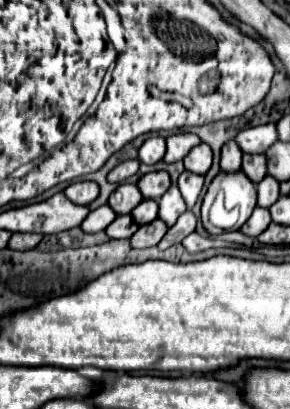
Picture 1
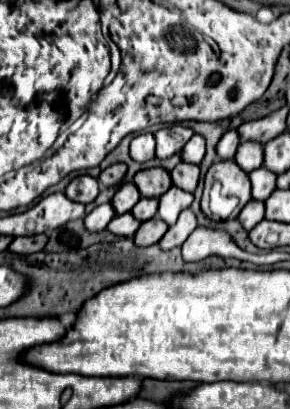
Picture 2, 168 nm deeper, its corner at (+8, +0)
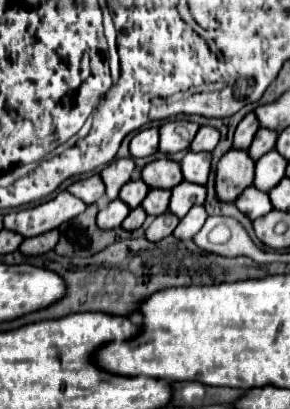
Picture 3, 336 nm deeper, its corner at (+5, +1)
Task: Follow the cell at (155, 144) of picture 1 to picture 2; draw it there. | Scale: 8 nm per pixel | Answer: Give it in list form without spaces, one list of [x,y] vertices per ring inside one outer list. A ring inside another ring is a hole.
[[[142,133],[142,135],[134,137],[130,143],[130,157],[138,163],[154,159],[154,135]]]

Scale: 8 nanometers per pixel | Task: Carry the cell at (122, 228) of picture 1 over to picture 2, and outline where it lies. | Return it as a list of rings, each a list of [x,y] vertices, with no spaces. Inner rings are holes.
[[[124,213],[124,215],[116,215],[112,219],[112,223],[108,223],[108,231],[120,237],[130,237],[136,233],[136,229],[140,227],[140,223],[132,217],[132,213]]]

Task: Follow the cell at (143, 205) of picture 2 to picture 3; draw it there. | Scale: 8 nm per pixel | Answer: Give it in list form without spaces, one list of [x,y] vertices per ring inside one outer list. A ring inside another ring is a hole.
[[[151,190],[145,200],[143,200],[143,208],[147,214],[163,214],[169,208],[169,198],[171,198],[171,190]]]

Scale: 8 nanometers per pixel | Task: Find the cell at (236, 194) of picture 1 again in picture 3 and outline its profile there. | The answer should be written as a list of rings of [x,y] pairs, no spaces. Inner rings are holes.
[[[229,150],[217,164],[215,190],[223,202],[233,202],[247,186],[253,184],[255,162],[247,150]]]

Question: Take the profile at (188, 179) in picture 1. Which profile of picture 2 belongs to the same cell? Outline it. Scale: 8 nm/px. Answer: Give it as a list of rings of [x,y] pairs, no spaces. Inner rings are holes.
[[[178,163],[172,171],[172,183],[184,191],[190,191],[194,193],[196,185],[198,185],[198,175],[200,175],[200,169],[196,165],[190,165],[190,163]]]

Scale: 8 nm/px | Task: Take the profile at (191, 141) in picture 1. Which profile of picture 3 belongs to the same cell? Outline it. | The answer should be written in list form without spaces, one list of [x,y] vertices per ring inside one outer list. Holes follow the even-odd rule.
[[[175,120],[175,122],[165,122],[159,128],[161,142],[159,142],[159,152],[161,154],[175,154],[179,150],[187,150],[191,140],[195,138],[199,130],[199,124],[189,122],[189,120]]]

